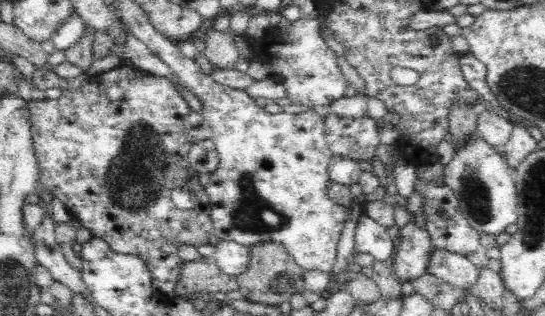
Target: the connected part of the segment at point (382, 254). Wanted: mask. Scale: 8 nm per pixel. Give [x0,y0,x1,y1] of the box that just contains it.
[355,214,395,261]

